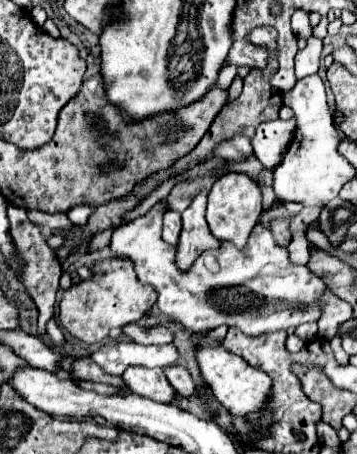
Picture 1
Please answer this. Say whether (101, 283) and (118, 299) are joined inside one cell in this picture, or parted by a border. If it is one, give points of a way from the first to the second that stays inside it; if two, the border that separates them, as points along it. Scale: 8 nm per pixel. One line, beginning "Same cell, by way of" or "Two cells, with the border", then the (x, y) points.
Same cell, by way of (123, 288)

